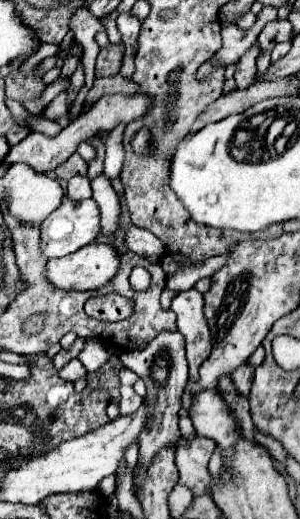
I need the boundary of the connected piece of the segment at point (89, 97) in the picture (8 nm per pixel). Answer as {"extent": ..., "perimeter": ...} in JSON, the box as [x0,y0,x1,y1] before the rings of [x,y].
{"extent":[81,75,137,109],"perimeter":[[[121,75],[103,77],[103,79],[97,77],[97,79],[93,81],[93,87],[87,91],[81,109],[95,105],[103,95],[109,95],[109,93],[125,93],[125,95],[133,95],[135,91],[137,91],[137,85],[135,85],[133,81],[129,81],[129,79],[123,79]]]}

